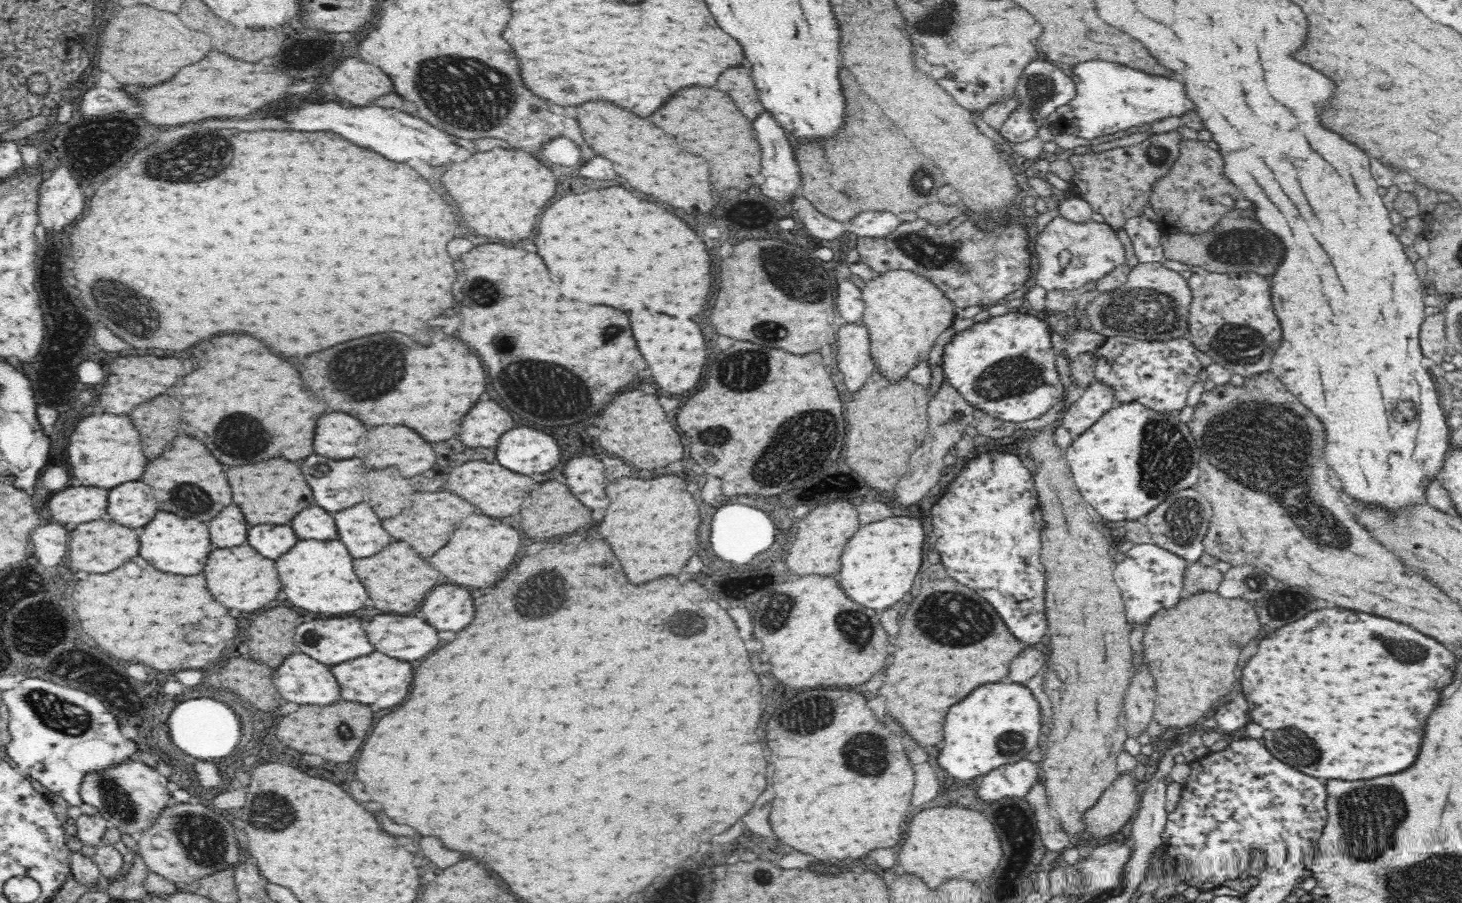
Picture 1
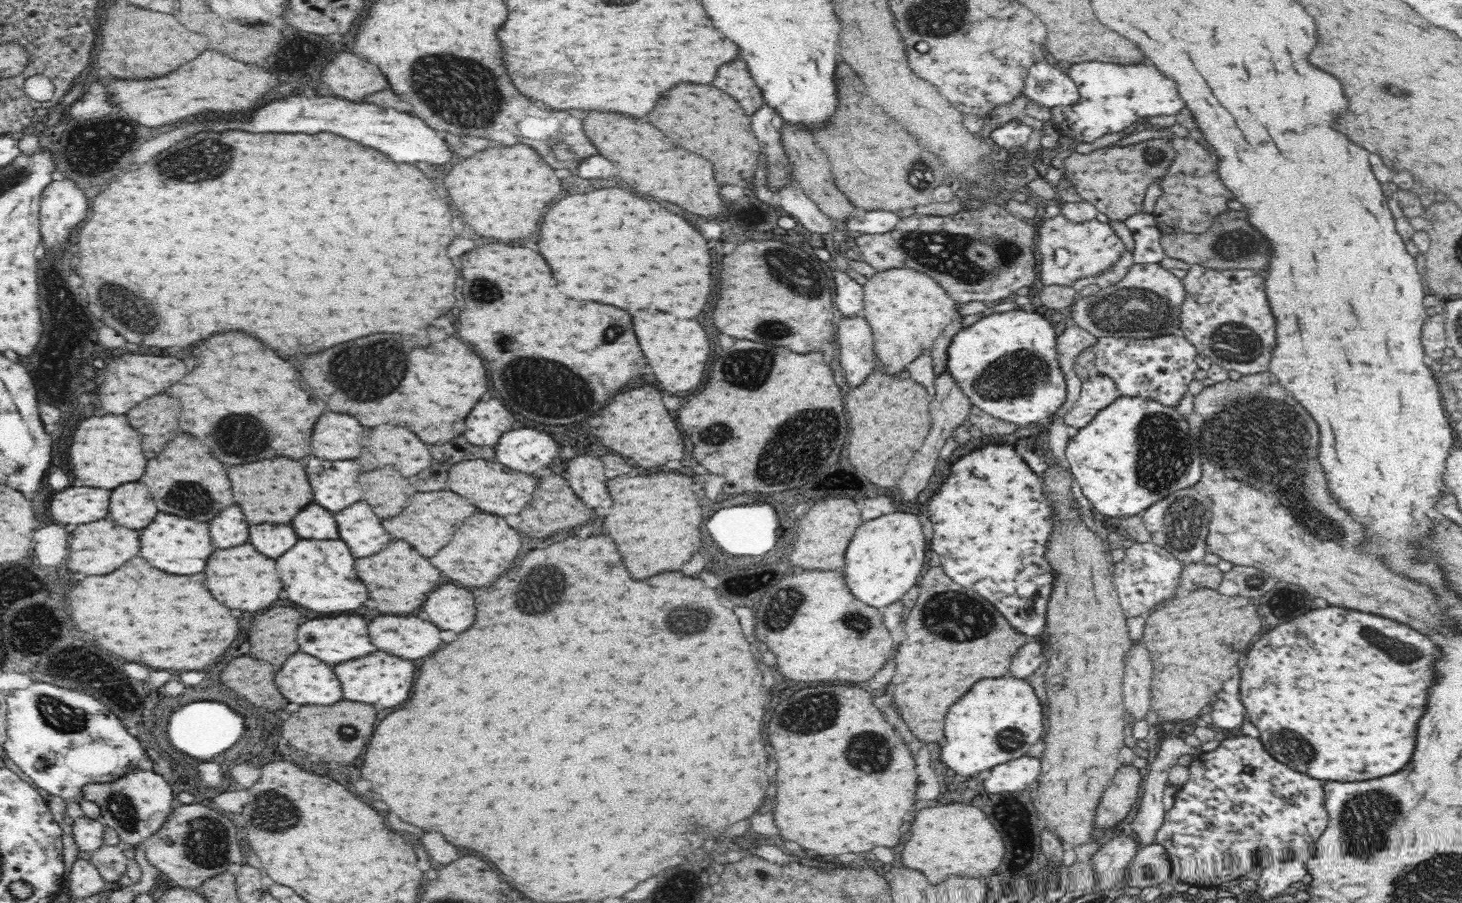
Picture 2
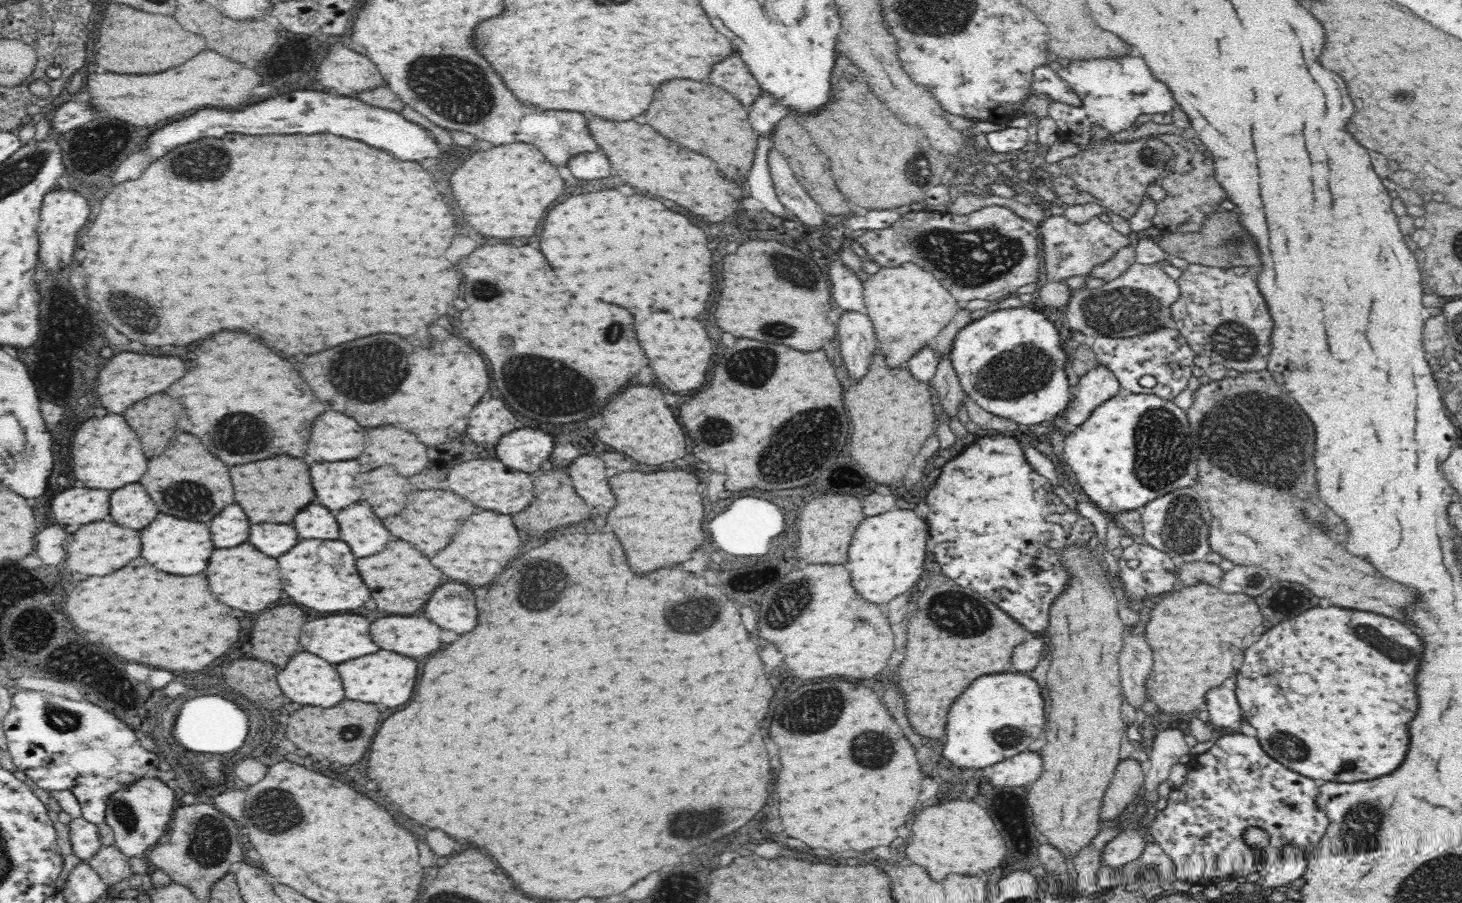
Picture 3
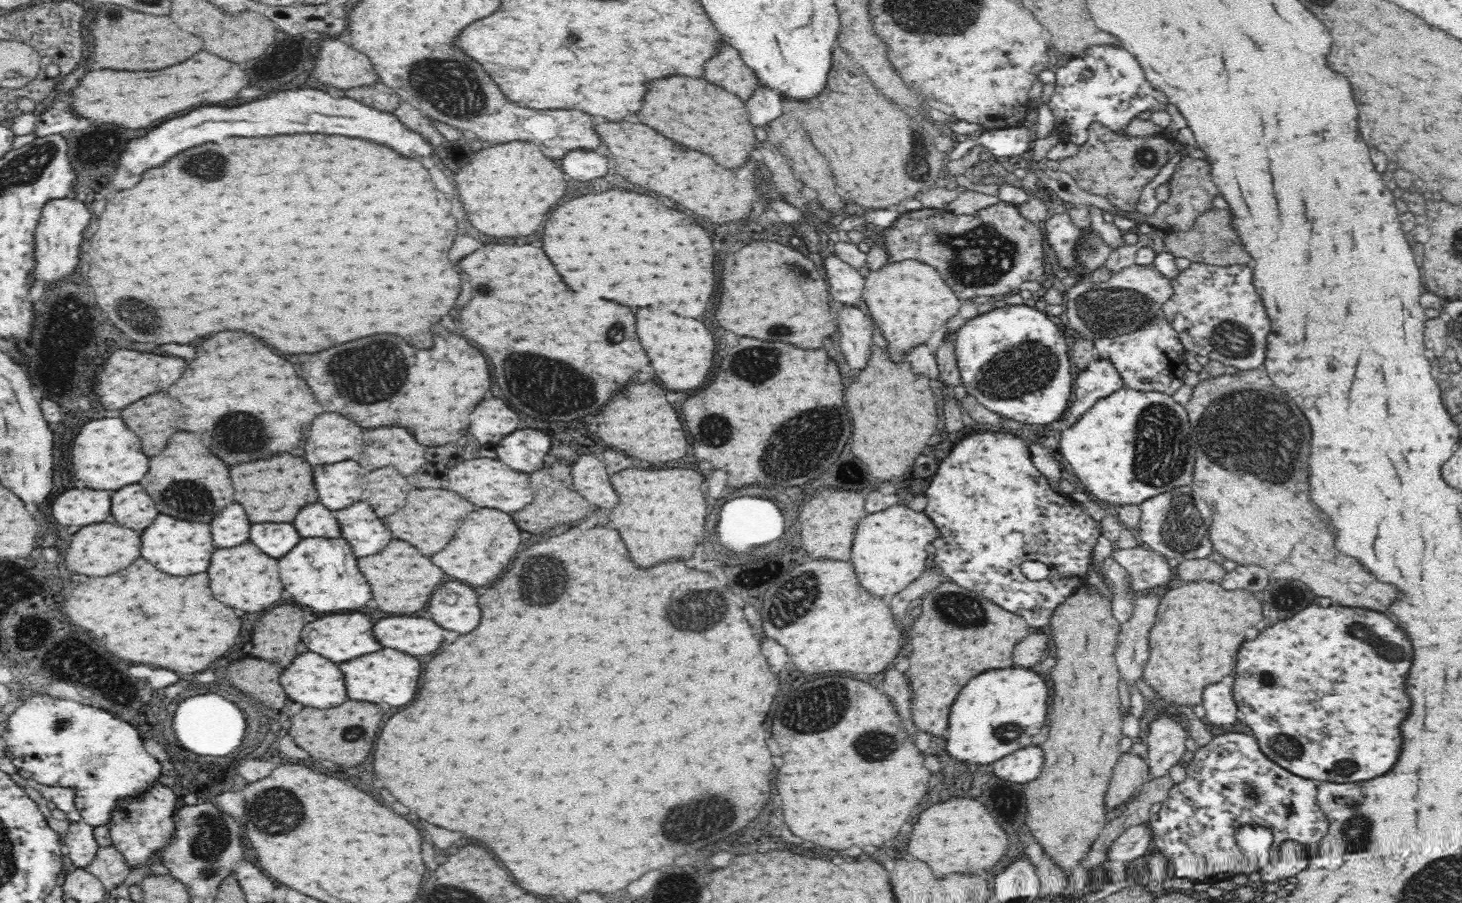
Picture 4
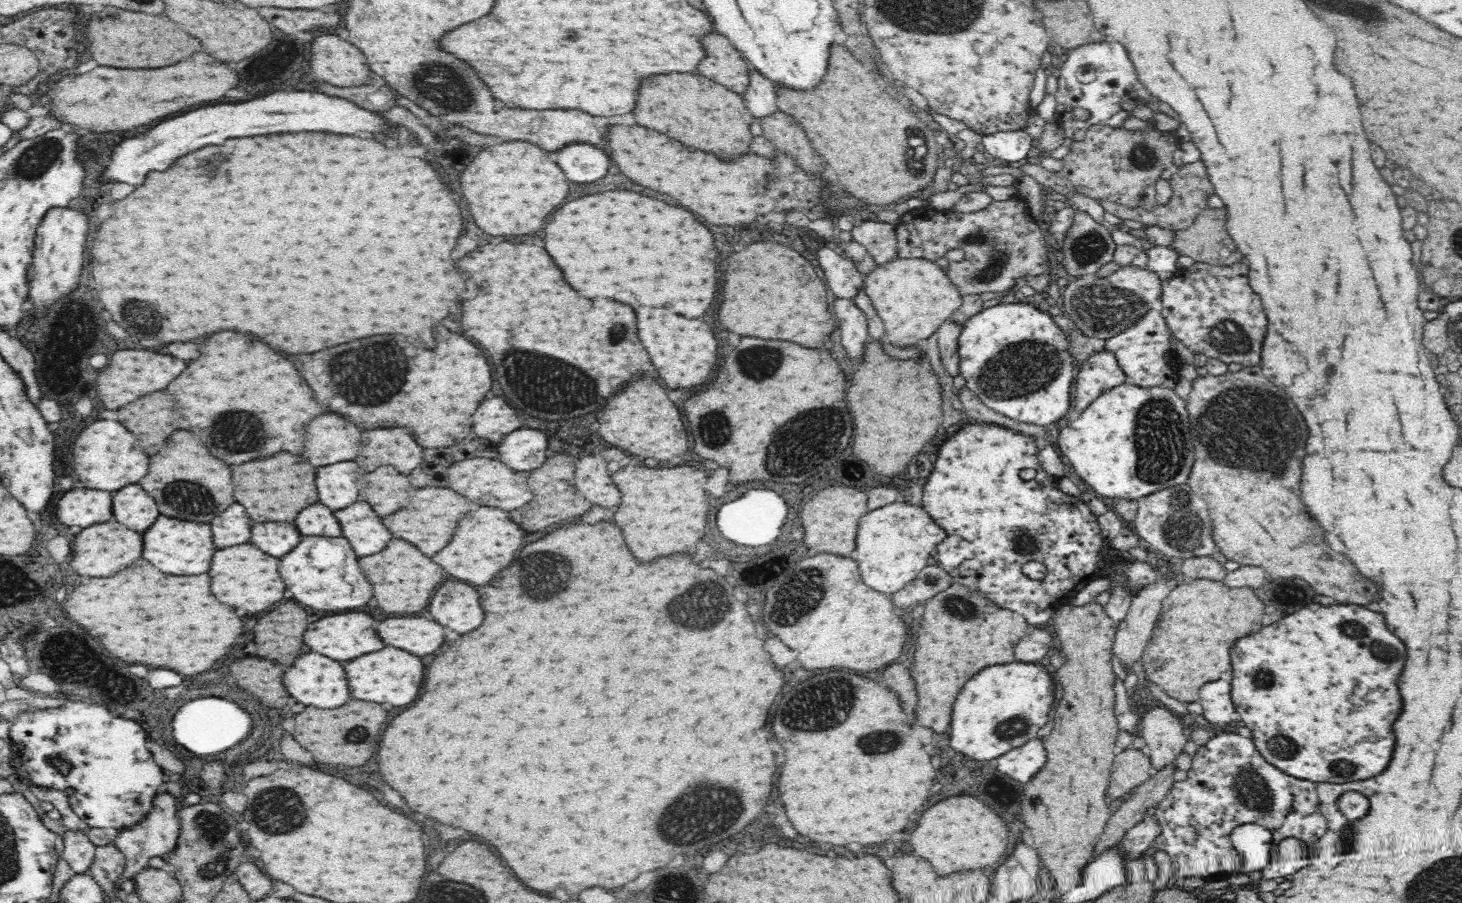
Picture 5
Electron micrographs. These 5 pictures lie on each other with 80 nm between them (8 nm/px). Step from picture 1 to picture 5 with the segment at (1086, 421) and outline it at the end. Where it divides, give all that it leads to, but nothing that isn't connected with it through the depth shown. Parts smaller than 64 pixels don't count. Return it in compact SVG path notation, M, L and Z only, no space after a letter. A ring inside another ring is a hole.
M1097 349L1081 364L1076 374L1076 392L1071 408L1074 412L1086 410L1104 392L1126 383L1125 374L1113 354Z

